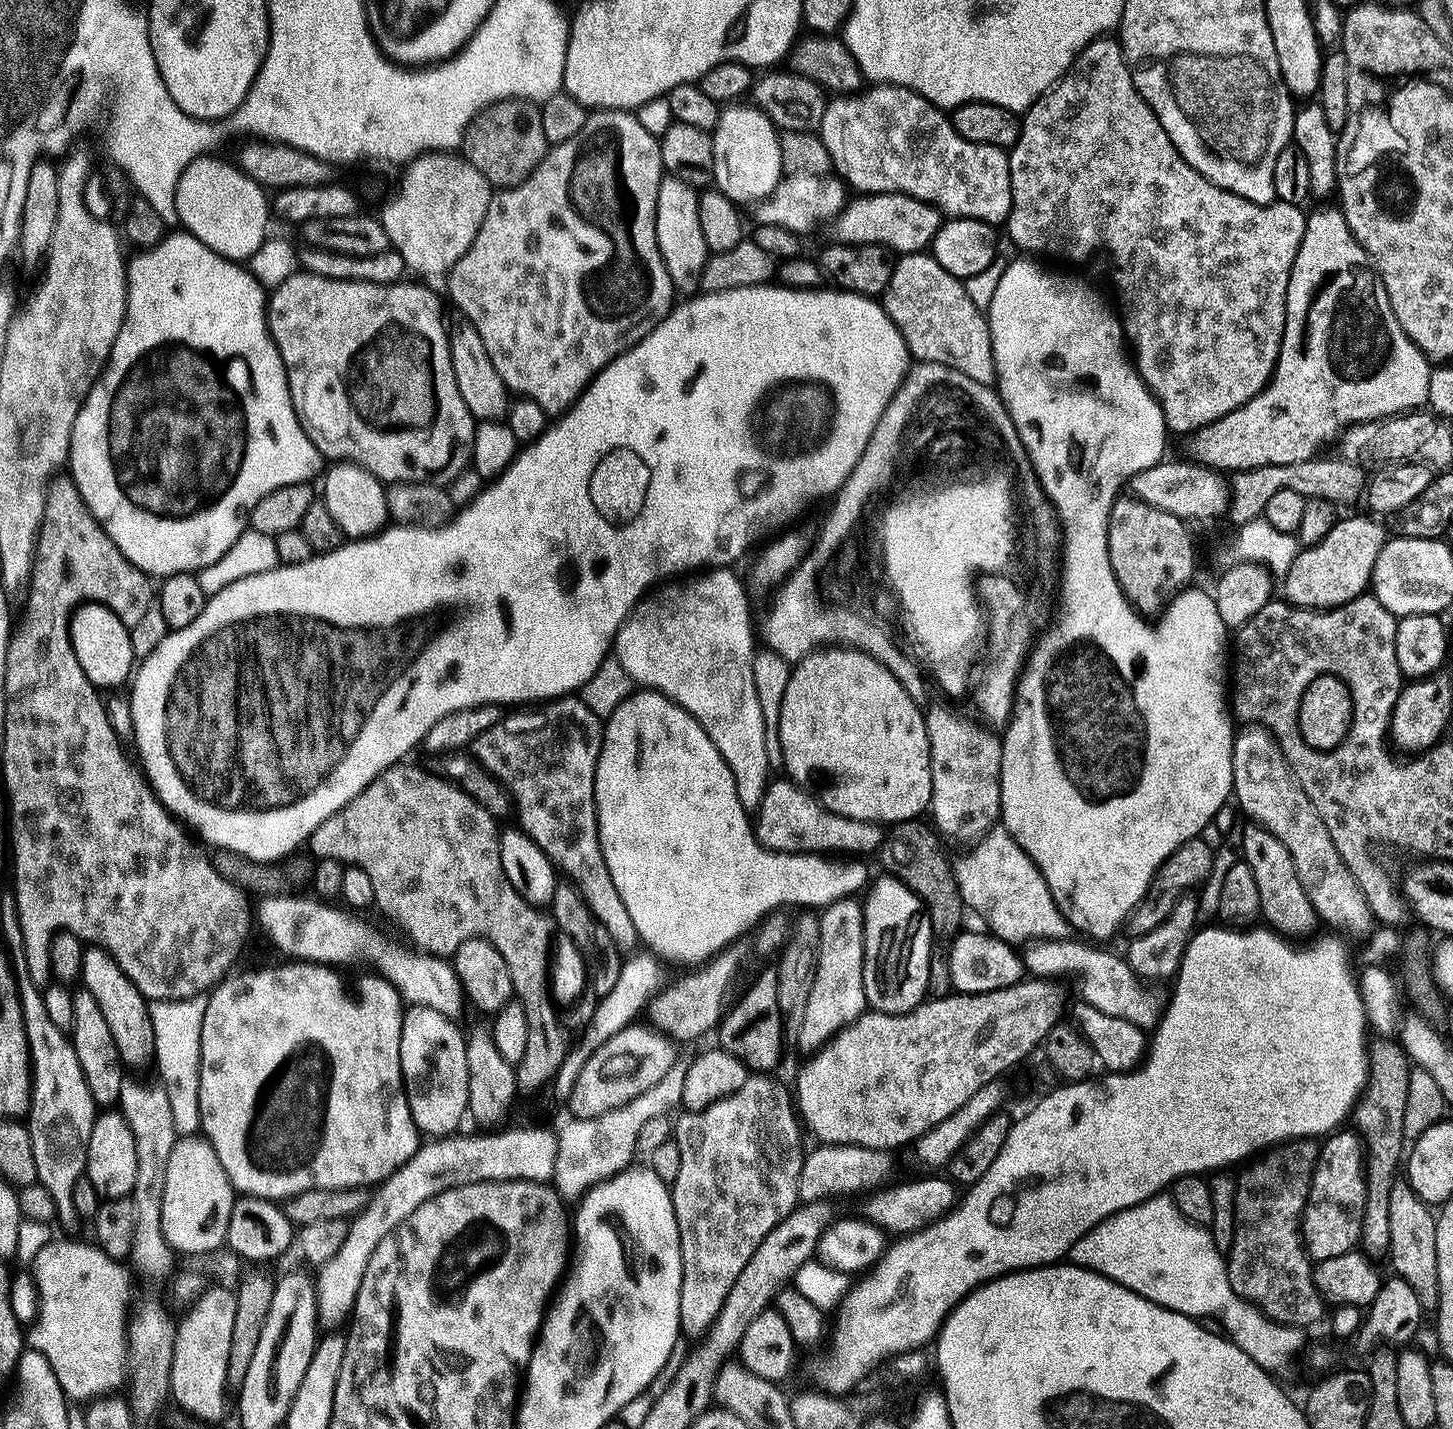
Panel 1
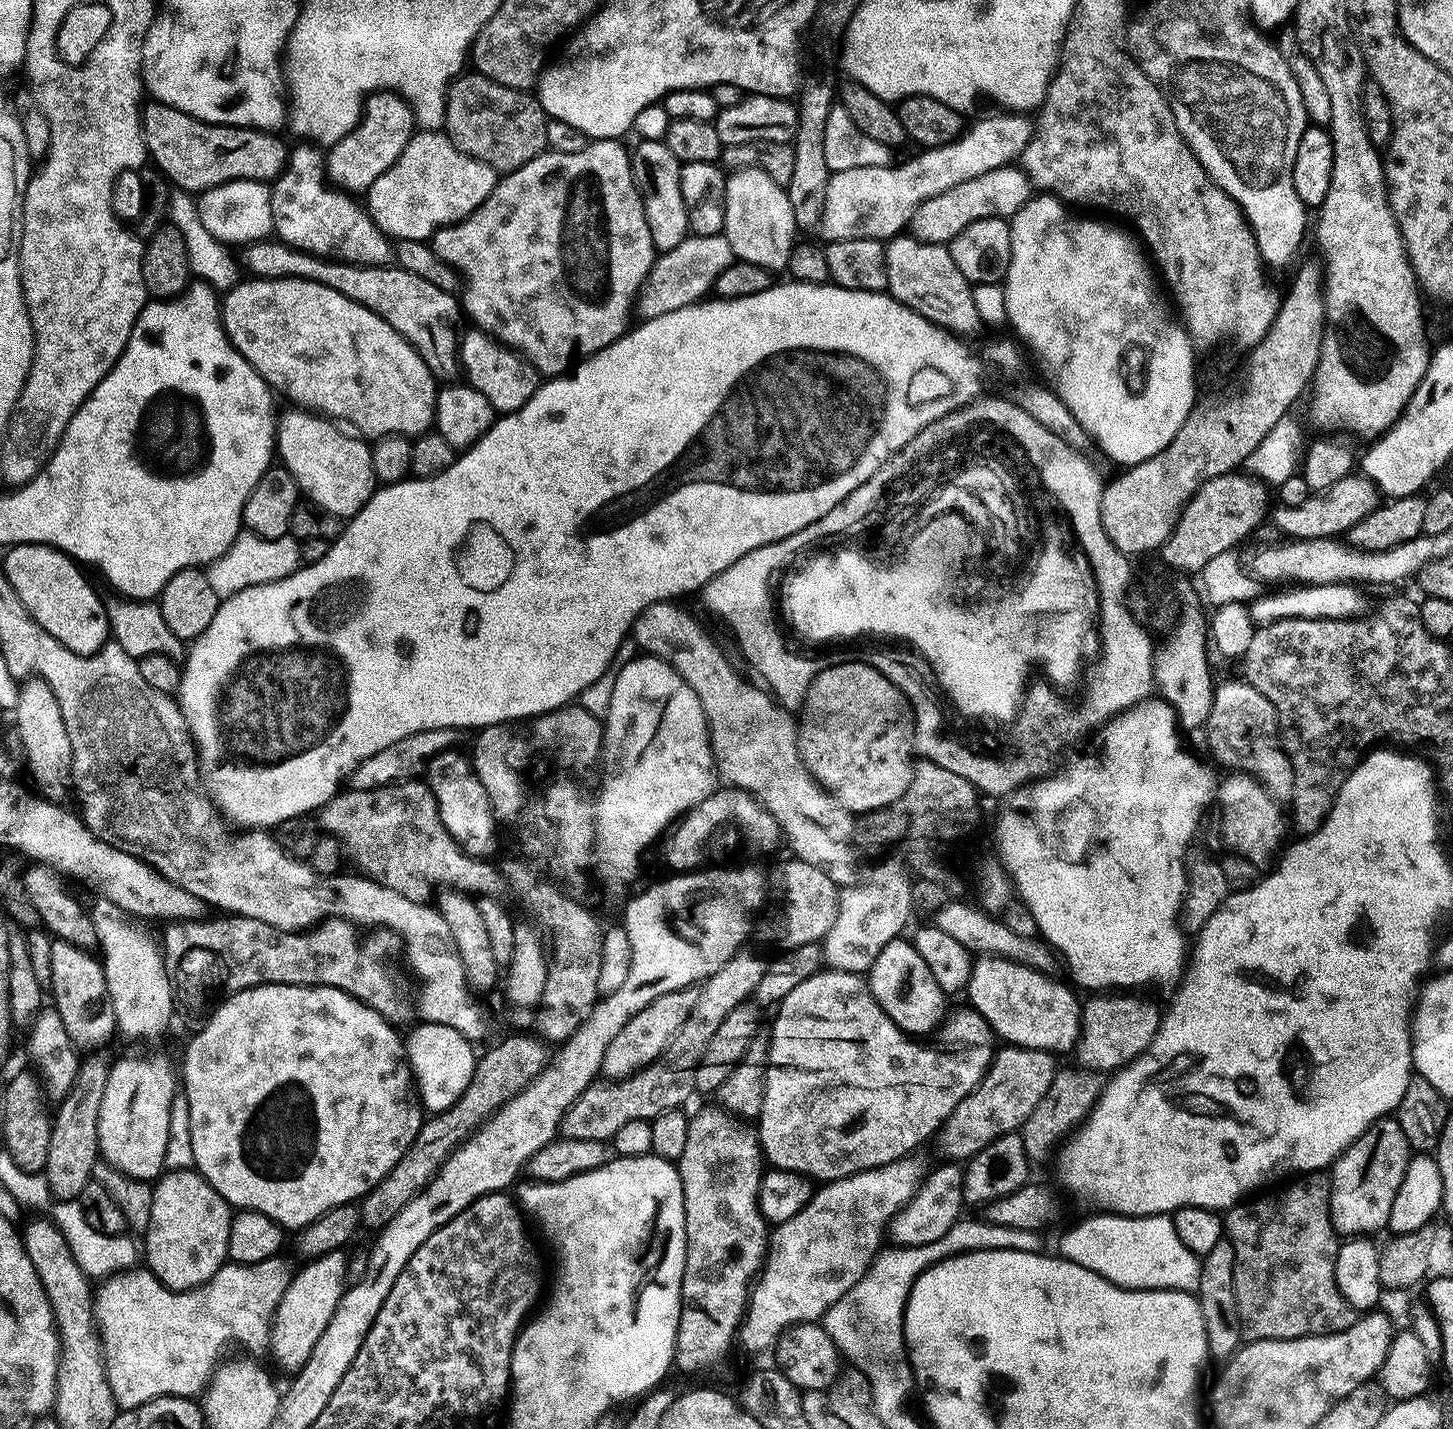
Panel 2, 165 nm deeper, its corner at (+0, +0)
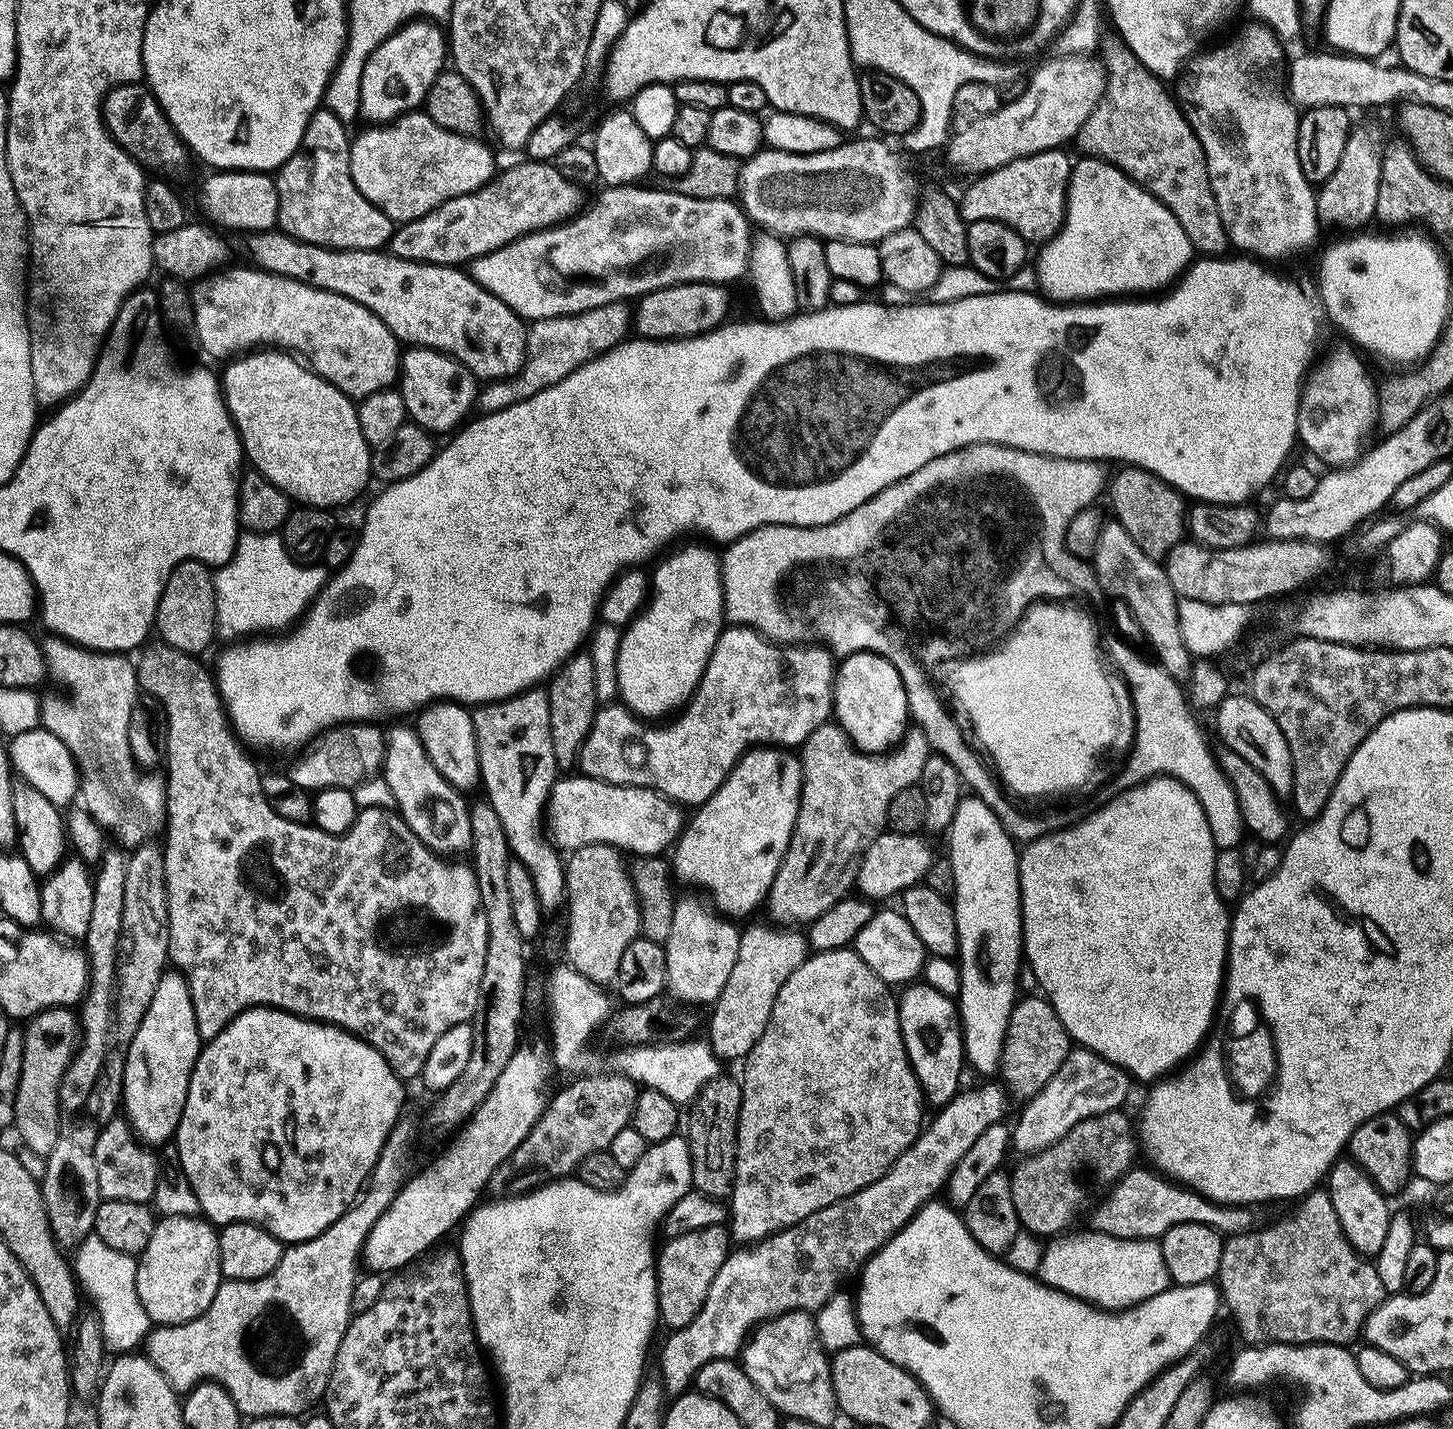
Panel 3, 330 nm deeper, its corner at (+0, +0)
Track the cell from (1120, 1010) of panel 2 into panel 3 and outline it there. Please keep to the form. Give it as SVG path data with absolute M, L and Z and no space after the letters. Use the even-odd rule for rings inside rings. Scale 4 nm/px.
M1075 1047L1054 1078L1023 1107L1025 1110L1014 1132L1014 1146L1019 1155L1044 1152L1082 1121L1123 1109L1130 1094L1130 1083L1132 1078L1121 1068L1087 1048Z

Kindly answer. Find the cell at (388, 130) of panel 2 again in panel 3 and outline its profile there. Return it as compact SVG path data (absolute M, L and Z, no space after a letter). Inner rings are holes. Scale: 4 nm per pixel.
M414 20L411 24L404 25L389 40L382 42L382 46L374 50L374 54L370 54L368 65L362 74L360 91L360 116L368 119L369 125L391 124L393 120L423 109L427 105L430 90L434 90L434 82L438 82L438 78L450 64L450 36L445 29L443 32L440 28L443 27L431 20Z

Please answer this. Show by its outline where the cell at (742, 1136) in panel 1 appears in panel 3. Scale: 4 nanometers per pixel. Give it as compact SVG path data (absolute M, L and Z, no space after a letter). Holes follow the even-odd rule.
M720 1226L686 1233L676 1239L669 1239L664 1244L666 1246L664 1253L660 1256L660 1265L656 1268L656 1280L654 1280L654 1286L660 1295L660 1318L663 1327L668 1327L668 1330L685 1328L690 1326L690 1322L694 1322L694 1318L698 1318L698 1314L710 1294L710 1286L714 1286L714 1278L718 1278L718 1270L722 1270L722 1266L728 1261L730 1255L728 1244L730 1245L729 1233Z

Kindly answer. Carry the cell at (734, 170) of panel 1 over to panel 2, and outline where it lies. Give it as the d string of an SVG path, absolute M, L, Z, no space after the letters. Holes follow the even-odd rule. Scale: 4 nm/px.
M736 172L727 179L723 233L725 240L732 248L735 259L741 263L766 269L768 266L774 266L776 250L794 251L797 247L800 240L798 239L798 222L796 220L796 208L787 194L789 191L785 187L777 185L773 179L761 178L762 180L760 180L754 176L757 175Z

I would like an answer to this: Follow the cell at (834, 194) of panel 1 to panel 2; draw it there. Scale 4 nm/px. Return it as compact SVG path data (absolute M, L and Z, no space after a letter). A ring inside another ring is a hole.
M1000 114L989 120L980 120L969 127L953 144L941 148L930 148L921 151L921 156L908 160L905 164L897 163L886 168L855 168L845 172L837 172L827 181L824 192L824 232L829 241L833 240L878 240L891 242L905 231L908 220L915 217L916 211L930 198L938 194L946 194L946 190L954 190L962 186L962 182L970 182L974 178L982 178L982 174L990 174L999 168L1015 165L1021 159L1028 143L1032 141L1033 121L1024 114Z

